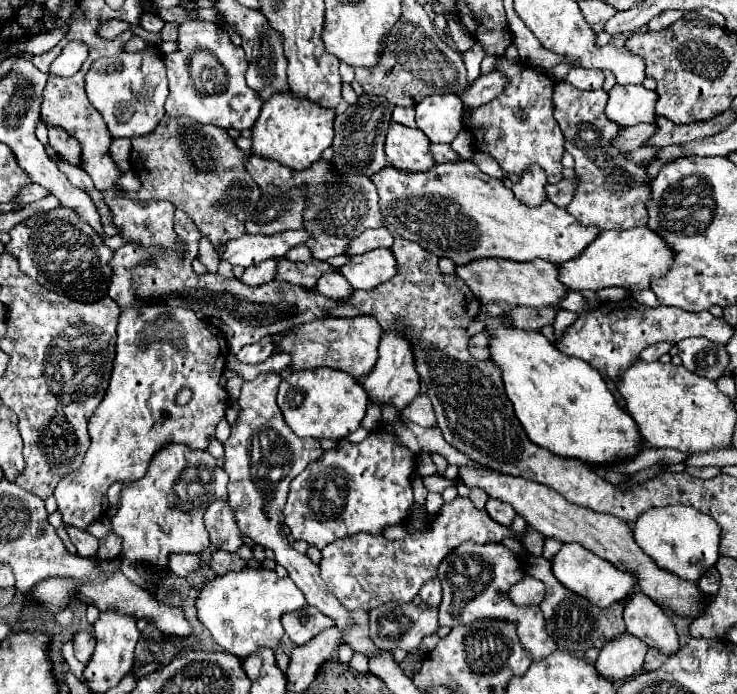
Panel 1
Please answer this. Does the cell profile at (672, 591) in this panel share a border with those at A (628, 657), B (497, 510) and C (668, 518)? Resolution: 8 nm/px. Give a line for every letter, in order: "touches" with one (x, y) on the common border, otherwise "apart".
A: apart
B: touches (505, 502)
C: touches (654, 560)

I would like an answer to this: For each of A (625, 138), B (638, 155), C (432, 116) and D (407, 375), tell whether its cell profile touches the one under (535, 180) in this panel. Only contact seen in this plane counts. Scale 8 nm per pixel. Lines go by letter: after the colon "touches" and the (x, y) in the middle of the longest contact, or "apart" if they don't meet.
A: apart
B: apart
C: apart
D: apart

